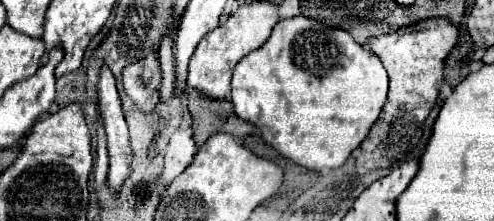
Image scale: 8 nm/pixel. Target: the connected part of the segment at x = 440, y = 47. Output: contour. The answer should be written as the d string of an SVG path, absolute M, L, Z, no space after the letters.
M423 19L391 35L379 35L367 41L369 49L381 59L389 73L389 97L385 103L387 117L395 117L395 121L415 121L415 125L423 125L437 101L439 87L443 83L445 57L455 43L457 27L449 19Z

